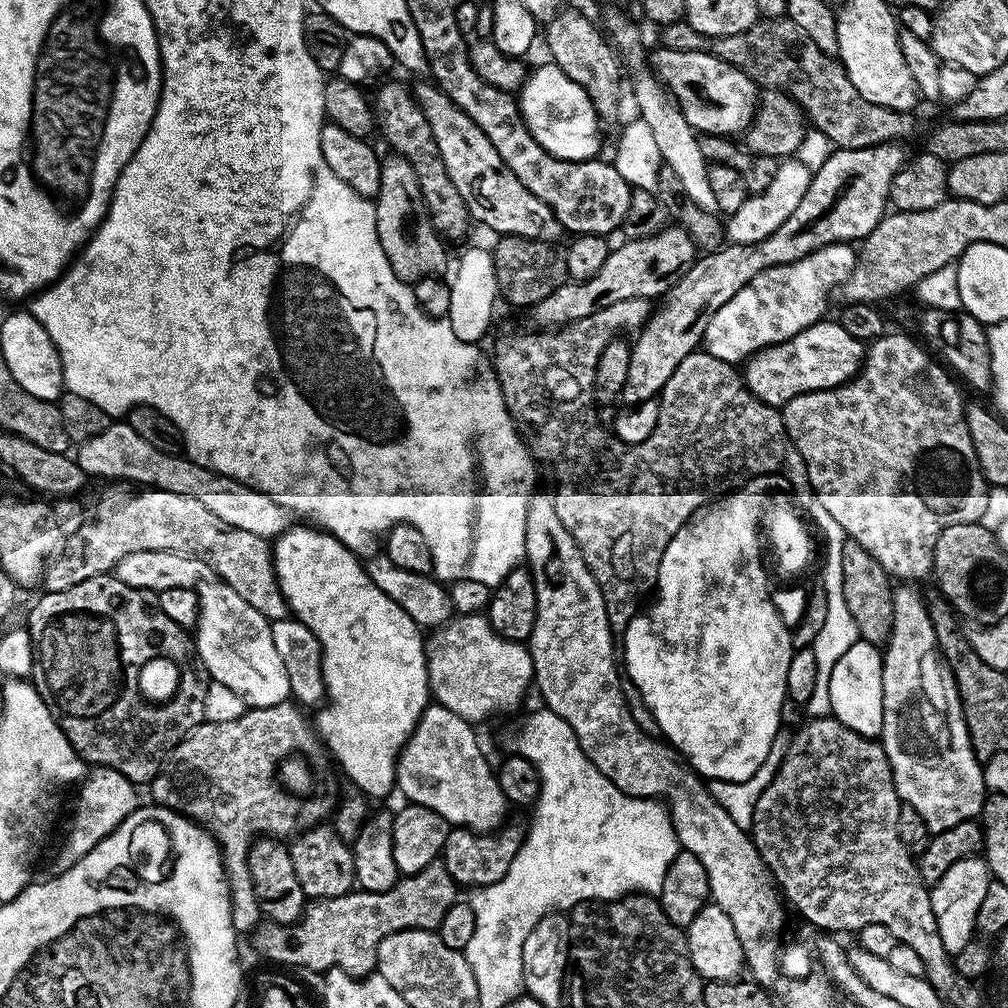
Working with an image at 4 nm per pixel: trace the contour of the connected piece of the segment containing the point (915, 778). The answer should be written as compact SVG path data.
M900 586L893 591L892 602L894 604L894 622L892 623L892 632L888 635L888 643L883 649L882 655L884 665L882 666L882 730L879 739L882 741L886 750L886 758L892 767L892 777L894 778L894 786L896 793L899 794L901 801L910 805L914 810L918 810L918 814L922 814L922 818L926 822L929 833L935 834L942 830L950 830L950 826L958 826L958 822L963 820L971 820L979 817L980 808L984 804L986 789L984 787L984 770L982 761L976 757L970 742L970 734L966 726L966 718L962 710L962 702L960 701L960 691L956 685L954 674L948 668L948 663L944 657L940 655L940 647L938 646L938 638L934 634L934 622L930 622L930 614L925 597L920 597L920 592L916 586Z

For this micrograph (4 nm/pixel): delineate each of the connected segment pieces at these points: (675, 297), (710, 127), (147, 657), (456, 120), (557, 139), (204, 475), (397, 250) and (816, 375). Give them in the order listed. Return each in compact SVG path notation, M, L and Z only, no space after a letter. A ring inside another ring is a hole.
M891 142L870 146L866 149L846 149L837 147L812 173L812 181L802 194L802 202L794 209L794 214L774 230L760 244L734 244L725 243L723 247L713 252L703 253L685 271L684 275L668 289L664 305L649 315L644 327L635 333L636 340L631 341L632 353L630 354L630 371L626 374L626 386L622 386L620 400L628 406L645 404L648 400L656 400L660 392L670 382L670 374L682 366L682 358L686 358L701 347L704 331L710 322L710 318L742 286L746 286L758 274L770 270L779 264L789 264L795 260L801 260L803 256L809 256L814 250L825 248L828 244L846 244L849 242L863 241L865 236L878 226L878 222L886 215L889 207L890 186L894 182L894 174L906 163L904 156L905 145L900 142Z
M657 47L651 71L674 97L686 122L697 133L735 137L752 124L758 103L758 85L746 73L710 51Z
M115 574L87 578L86 581L70 586L69 589L58 590L57 592L45 591L43 595L44 597L33 606L32 613L28 616L28 623L26 623L26 629L30 639L32 639L33 648L33 666L30 680L31 683L35 684L42 702L46 702L50 714L58 722L58 726L66 734L70 746L78 753L81 760L92 766L112 768L115 772L120 772L127 780L132 781L137 786L143 785L143 780L144 783L152 781L160 773L170 753L179 746L184 740L184 737L193 728L197 728L198 725L205 723L206 690L210 683L210 677L204 671L204 664L200 660L200 657L196 655L196 645L193 637L182 626L178 626L178 622L174 622L174 618L169 618L166 610L162 610L160 598L157 593L148 592L145 588L126 586L126 582L122 582ZM161 658L175 662L180 673L178 674L178 686L172 699L166 700L162 704L154 704L145 700L143 694L140 692L138 674L142 670L142 666L146 666L146 662Z
M426 82L415 85L416 103L430 123L446 172L466 202L471 221L480 222L498 236L520 236L557 243L564 229L553 211L523 186L485 132L435 83Z
M545 62L533 76L531 73L525 79L524 87L518 92L518 107L532 137L551 156L561 156L563 160L590 160L599 153L596 152L600 148L600 136L596 133L598 117L592 99L557 64Z
M126 422L109 423L102 434L83 441L74 452L78 466L82 466L85 477L109 476L109 481L137 480L140 486L149 489L161 488L174 494L190 494L190 498L198 498L206 510L218 514L222 522L229 526L238 526L238 530L250 530L250 534L258 534L264 540L271 541L280 536L287 528L293 527L293 513L275 496L260 492L251 484L243 484L229 476L220 476L209 468L198 466L187 455L171 456L162 454L162 450L154 450L150 442L146 442Z
M388 154L381 159L380 189L374 203L378 242L396 277L413 285L427 276L443 273L446 244L432 225L428 207L422 198L422 186L418 186L418 174L414 174L414 166L410 166L406 158Z
M825 318L786 342L754 353L743 365L742 375L748 389L758 399L773 406L783 406L807 392L821 392L848 383L859 373L865 355L865 341L846 334L835 319Z

